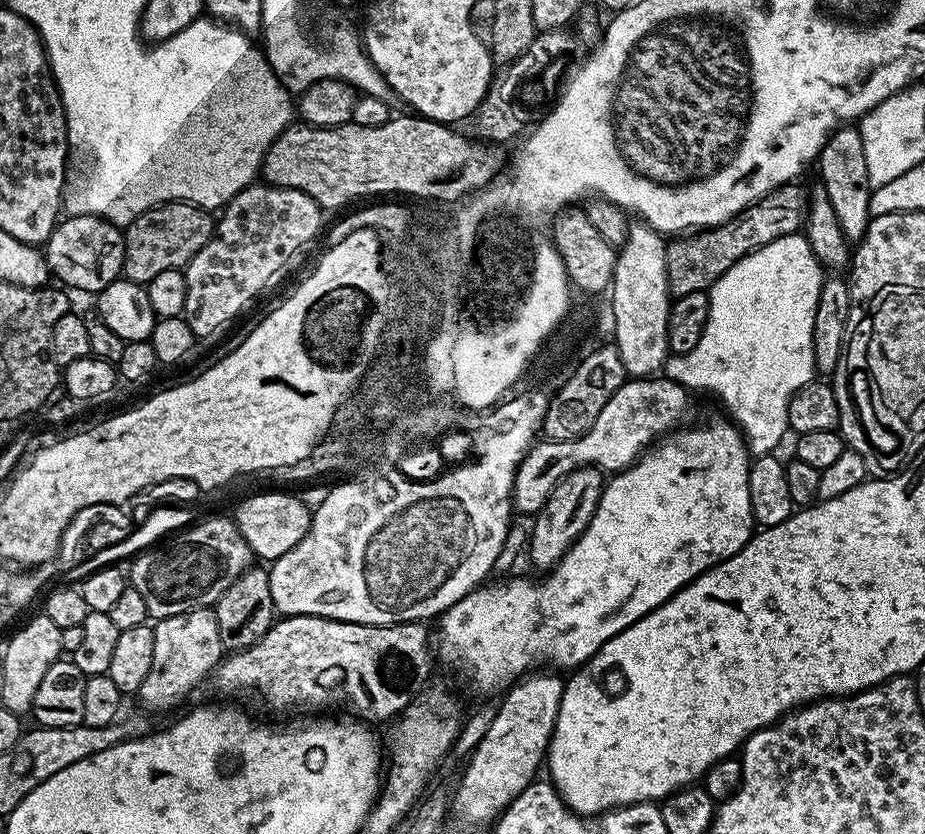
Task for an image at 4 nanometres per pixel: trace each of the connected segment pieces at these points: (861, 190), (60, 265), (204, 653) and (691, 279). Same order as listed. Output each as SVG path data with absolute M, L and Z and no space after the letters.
M840 126L828 137L818 157L820 164L819 183L824 186L826 195L837 214L842 234L849 242L859 242L866 234L868 221L874 215L872 195L874 189L866 174L866 150L862 150L859 127Z
M65 215L50 234L46 259L49 273L55 279L57 276L61 285L98 294L110 286L110 282L121 279L124 271L124 234L121 225L112 224L100 216Z
M195 608L156 620L154 662L150 662L150 674L146 674L146 679L142 681L138 699L148 708L172 708L182 703L208 675L211 677L217 671L216 663L220 655L222 660L225 652L212 608Z
M800 182L778 186L770 194L763 196L748 208L743 208L737 216L713 228L702 228L680 234L667 245L668 283L673 297L708 292L712 285L730 270L730 266L749 256L754 250L774 242L778 238L795 236L805 227L809 197Z

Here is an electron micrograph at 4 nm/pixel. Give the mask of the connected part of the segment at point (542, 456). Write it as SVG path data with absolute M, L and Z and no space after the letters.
M663 374L625 379L610 402L602 406L602 414L598 414L596 424L590 431L573 440L544 438L532 444L515 473L515 511L539 512L546 498L550 498L550 490L554 490L560 479L576 468L595 466L605 473L615 474L632 467L649 445L669 435L684 422L682 420L690 408L689 396L686 388Z

